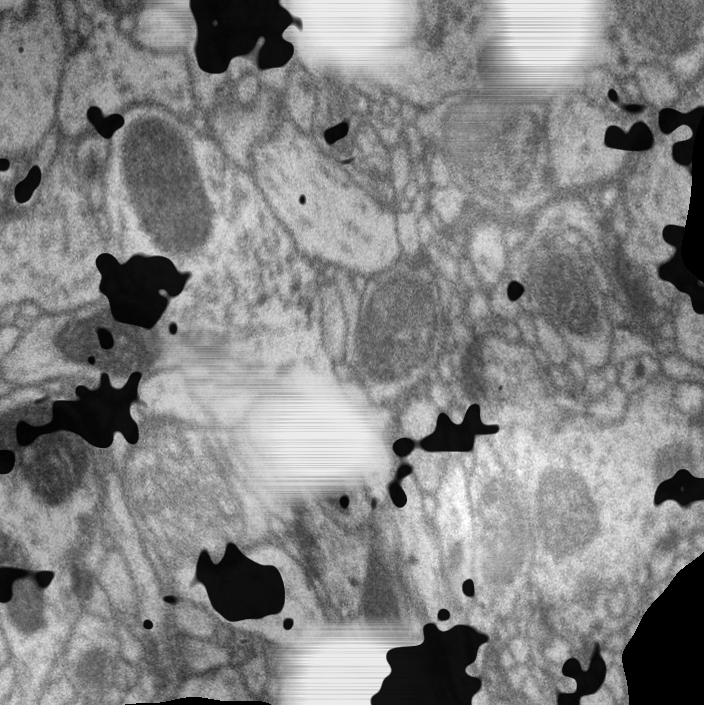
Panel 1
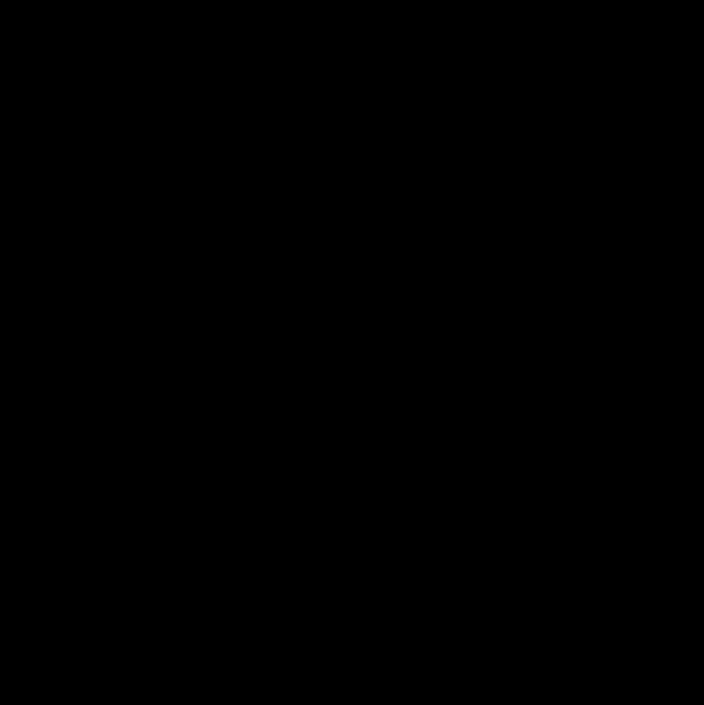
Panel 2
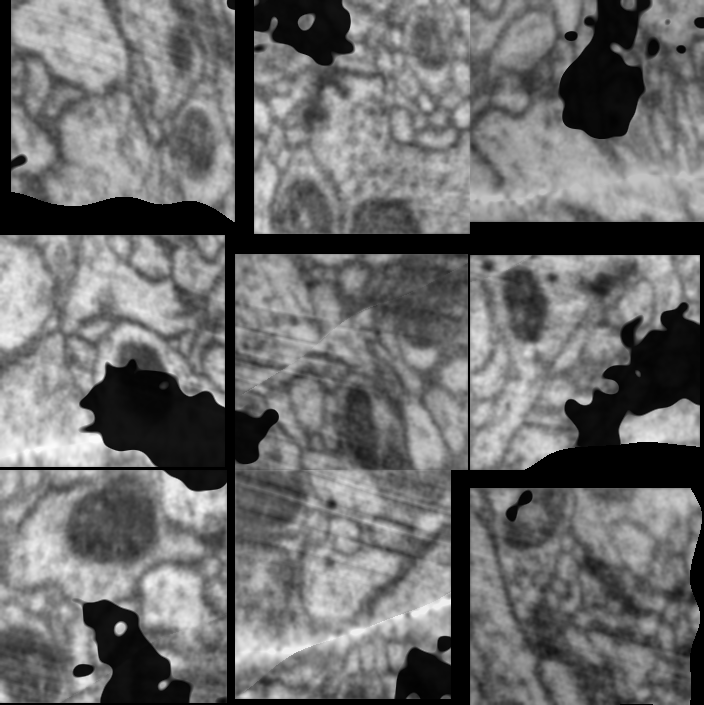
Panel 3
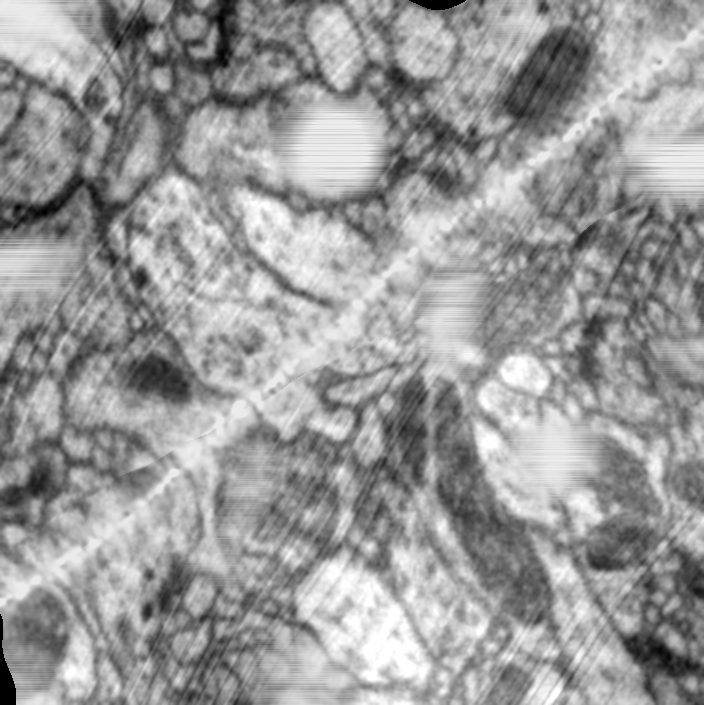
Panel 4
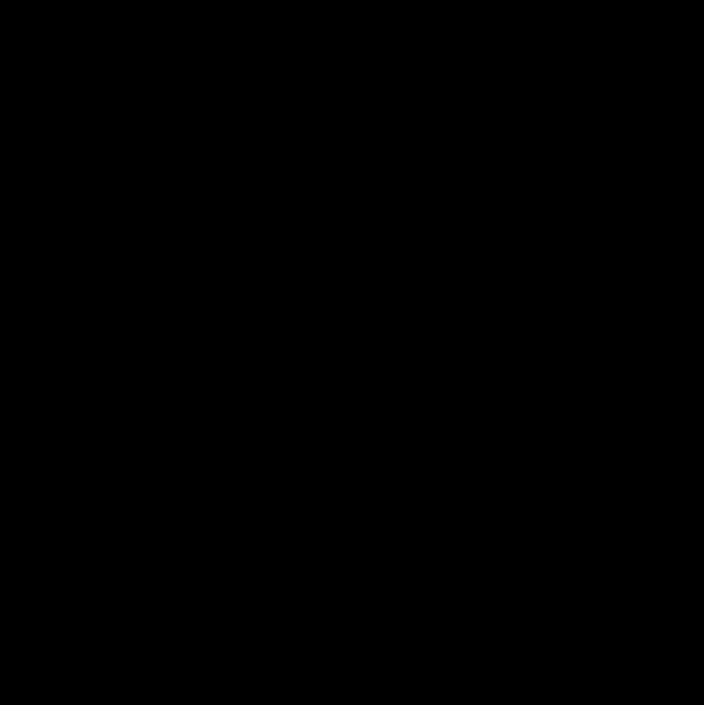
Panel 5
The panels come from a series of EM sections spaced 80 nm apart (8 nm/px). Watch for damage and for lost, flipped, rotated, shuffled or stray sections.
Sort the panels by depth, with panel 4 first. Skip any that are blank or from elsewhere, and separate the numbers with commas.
4, 3, 1

